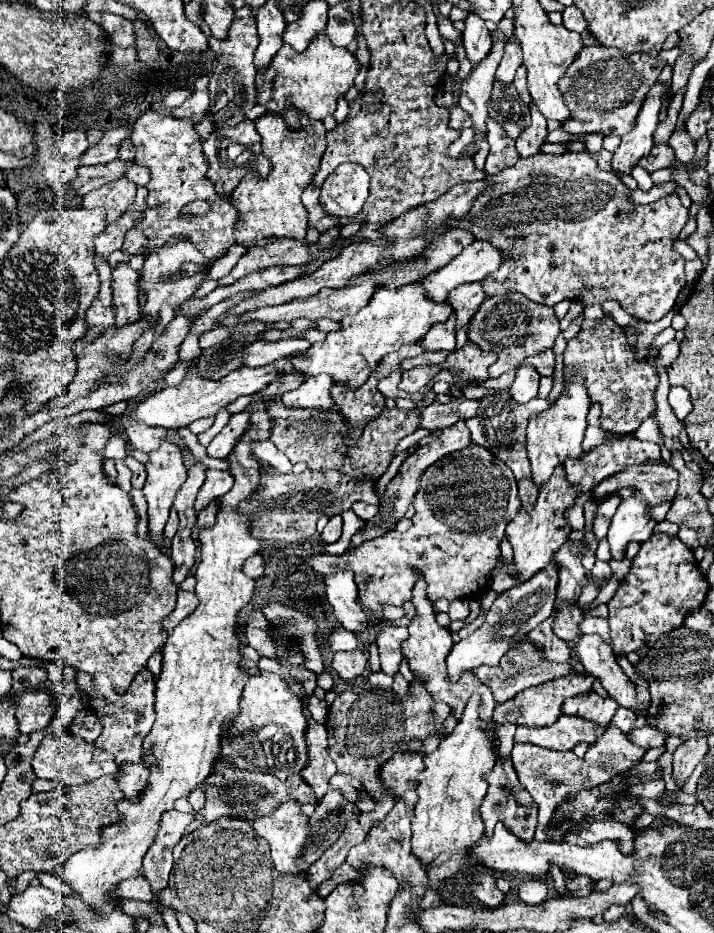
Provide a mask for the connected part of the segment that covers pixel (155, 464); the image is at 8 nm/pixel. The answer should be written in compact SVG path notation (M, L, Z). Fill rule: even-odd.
M164 439L164 443L152 451L150 455L150 461L146 463L146 485L144 485L144 495L146 495L146 501L148 501L148 539L158 547L158 549L164 549L164 525L168 521L168 515L170 515L170 509L172 509L172 503L176 499L176 493L180 491L182 483L186 481L186 467L184 467L184 459L182 459L182 451L172 445L168 439Z

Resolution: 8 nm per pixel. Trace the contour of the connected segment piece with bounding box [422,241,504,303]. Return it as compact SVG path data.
M474 241L440 271L430 273L426 279L422 279L426 297L434 303L444 303L454 287L462 283L482 281L484 275L500 267L502 259L504 255L500 255L500 249L492 247L488 241Z

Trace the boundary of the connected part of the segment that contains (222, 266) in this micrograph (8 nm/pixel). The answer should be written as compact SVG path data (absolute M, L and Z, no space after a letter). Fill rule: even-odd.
M235 243L230 247L227 255L215 261L211 267L209 274L207 275L206 280L218 280L226 276L238 262L240 257L244 255L248 249L242 245Z

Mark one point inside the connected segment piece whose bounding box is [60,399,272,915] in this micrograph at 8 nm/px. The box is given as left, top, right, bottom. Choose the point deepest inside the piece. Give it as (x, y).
(197, 695)

